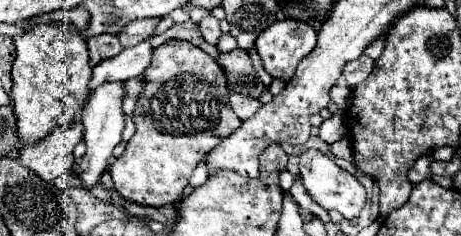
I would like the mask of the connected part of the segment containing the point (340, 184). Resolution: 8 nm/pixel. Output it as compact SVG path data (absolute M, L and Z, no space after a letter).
M309 149L301 155L301 177L303 177L303 185L309 193L309 197L319 203L325 211L339 211L345 219L355 219L359 217L361 209L365 207L365 187L359 183L357 175L349 173L349 171L343 171L341 167L337 167L333 163L331 157L327 157L325 153L321 151L315 151L315 149Z

